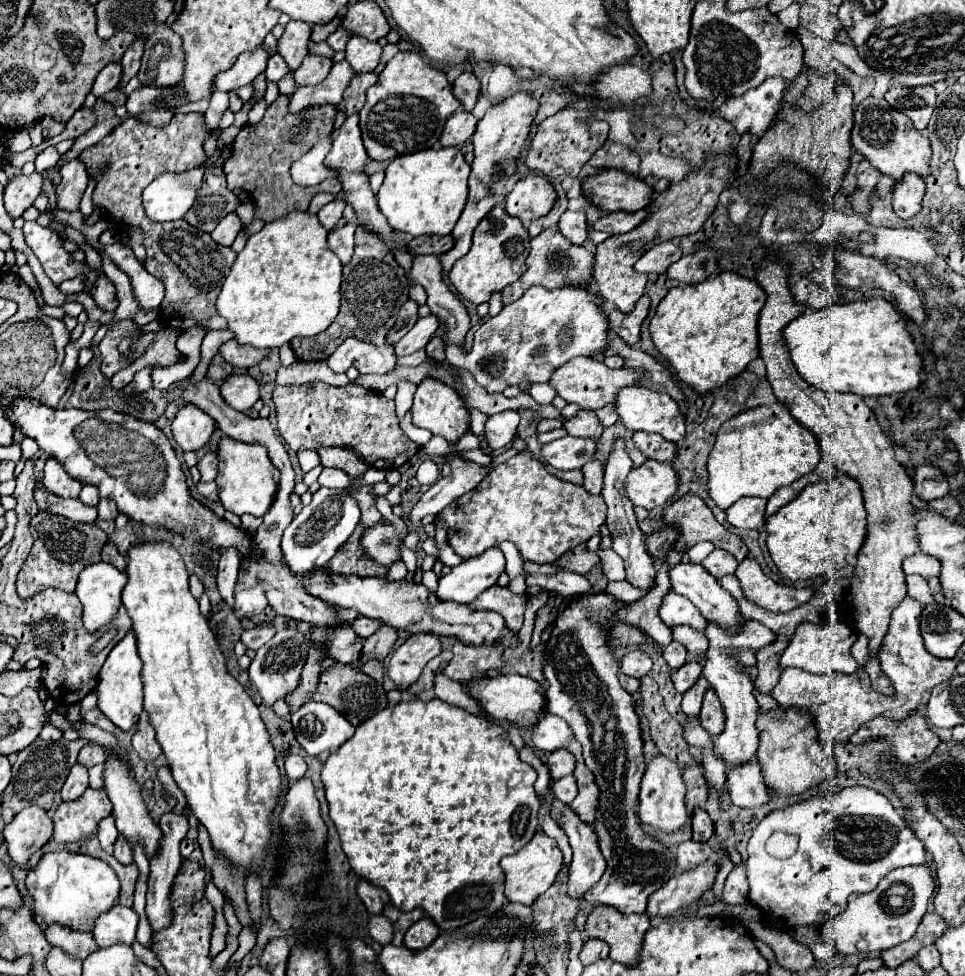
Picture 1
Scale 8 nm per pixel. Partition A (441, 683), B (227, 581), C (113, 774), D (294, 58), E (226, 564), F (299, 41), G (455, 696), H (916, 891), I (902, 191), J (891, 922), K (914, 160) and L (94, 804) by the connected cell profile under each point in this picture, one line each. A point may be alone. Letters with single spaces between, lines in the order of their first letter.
A G
B E
C
D F
H J
I
K
L

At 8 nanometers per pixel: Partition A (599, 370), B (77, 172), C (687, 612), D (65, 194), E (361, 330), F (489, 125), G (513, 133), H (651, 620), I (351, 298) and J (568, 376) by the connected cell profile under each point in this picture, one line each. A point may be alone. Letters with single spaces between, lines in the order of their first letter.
A J
B D
C
E I
F G
H

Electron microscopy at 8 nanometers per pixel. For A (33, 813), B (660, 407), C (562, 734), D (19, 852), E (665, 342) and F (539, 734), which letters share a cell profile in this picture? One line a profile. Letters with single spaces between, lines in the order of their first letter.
A D
B
C F
E

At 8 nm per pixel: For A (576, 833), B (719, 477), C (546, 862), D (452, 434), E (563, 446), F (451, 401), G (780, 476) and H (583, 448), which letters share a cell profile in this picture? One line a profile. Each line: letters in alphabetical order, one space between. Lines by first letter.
A
B G
C
D F
E H

